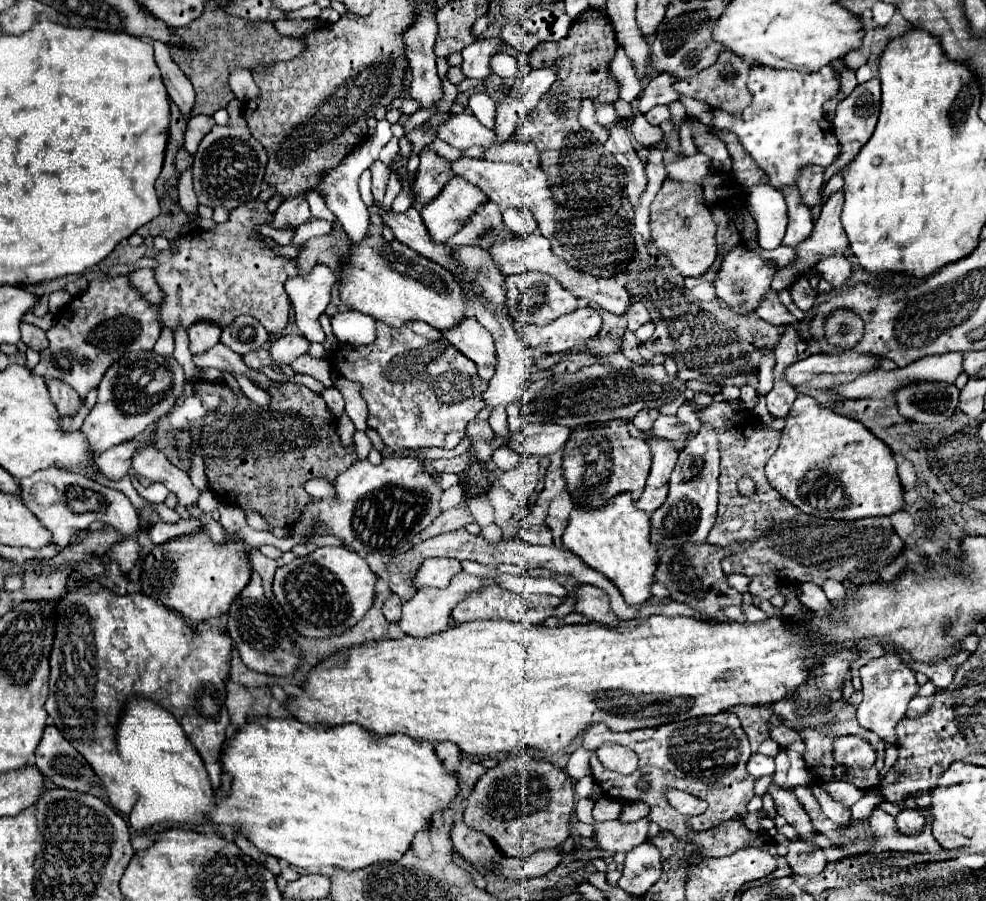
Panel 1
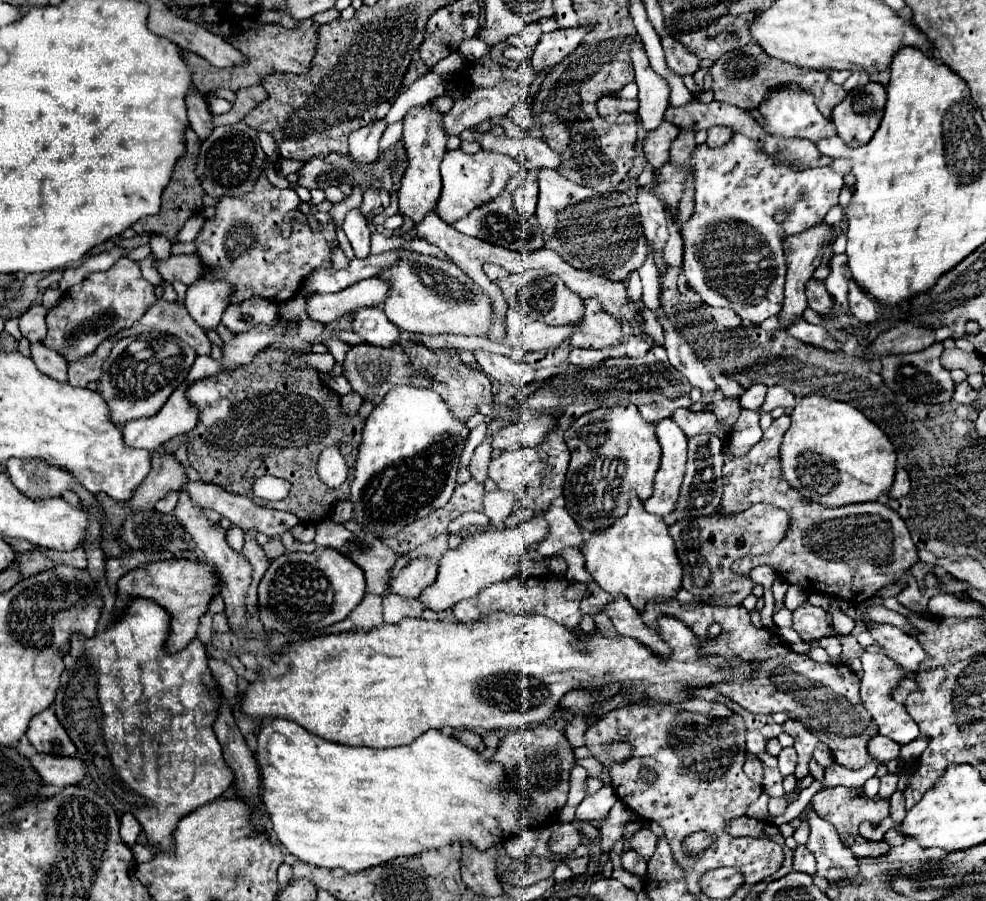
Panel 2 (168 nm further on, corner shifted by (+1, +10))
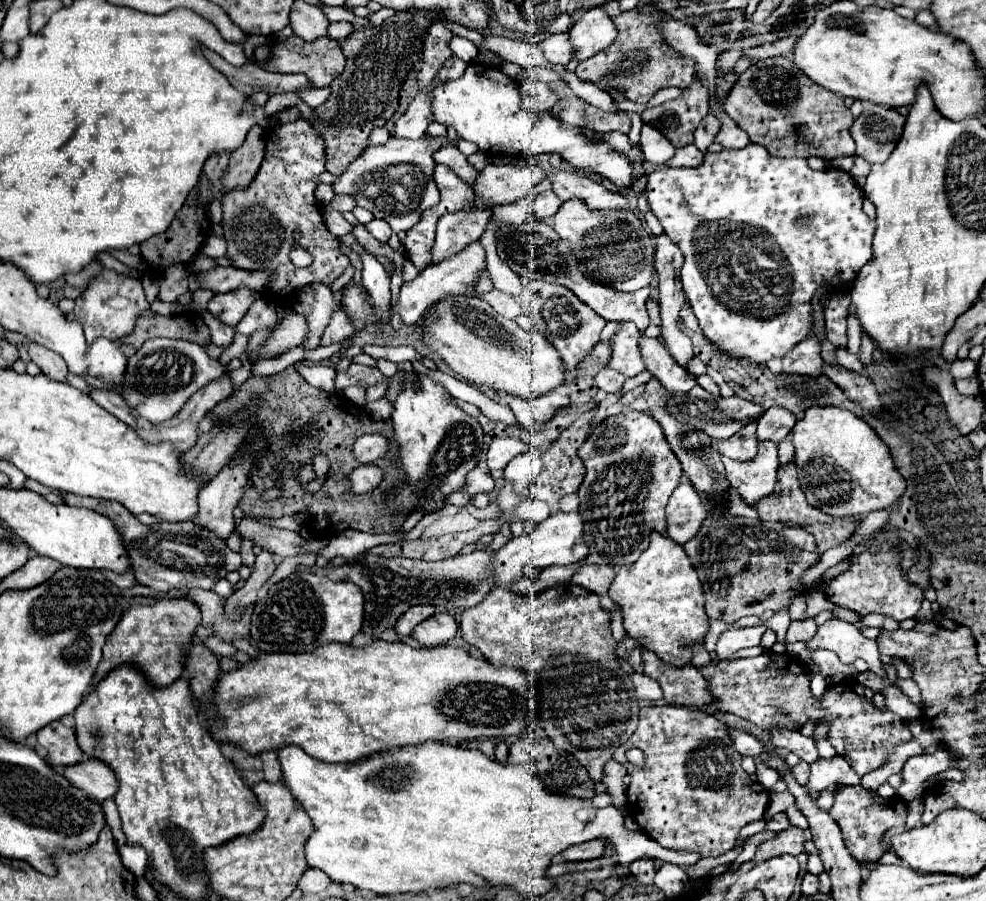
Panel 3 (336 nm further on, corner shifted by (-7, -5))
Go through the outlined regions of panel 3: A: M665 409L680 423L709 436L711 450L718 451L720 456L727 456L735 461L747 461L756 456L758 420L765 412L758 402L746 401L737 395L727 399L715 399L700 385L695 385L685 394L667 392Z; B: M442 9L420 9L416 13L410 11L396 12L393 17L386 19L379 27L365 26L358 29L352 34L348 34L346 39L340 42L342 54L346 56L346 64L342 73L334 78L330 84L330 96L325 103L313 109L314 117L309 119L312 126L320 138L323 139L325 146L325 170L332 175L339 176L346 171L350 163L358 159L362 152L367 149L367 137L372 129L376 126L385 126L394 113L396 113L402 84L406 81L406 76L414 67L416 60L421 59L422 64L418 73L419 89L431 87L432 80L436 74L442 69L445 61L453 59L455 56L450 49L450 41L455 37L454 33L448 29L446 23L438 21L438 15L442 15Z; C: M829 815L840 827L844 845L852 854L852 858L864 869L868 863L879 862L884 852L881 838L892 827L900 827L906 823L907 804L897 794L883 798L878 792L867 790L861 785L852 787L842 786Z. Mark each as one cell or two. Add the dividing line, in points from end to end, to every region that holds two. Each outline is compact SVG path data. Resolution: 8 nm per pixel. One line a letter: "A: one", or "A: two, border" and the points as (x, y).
A: two, border (758, 419), (753, 418), (733, 435), (725, 439), (714, 437), (710, 439)
B: two, border (437, 21), (429, 27), (425, 34), (420, 58)
C: one

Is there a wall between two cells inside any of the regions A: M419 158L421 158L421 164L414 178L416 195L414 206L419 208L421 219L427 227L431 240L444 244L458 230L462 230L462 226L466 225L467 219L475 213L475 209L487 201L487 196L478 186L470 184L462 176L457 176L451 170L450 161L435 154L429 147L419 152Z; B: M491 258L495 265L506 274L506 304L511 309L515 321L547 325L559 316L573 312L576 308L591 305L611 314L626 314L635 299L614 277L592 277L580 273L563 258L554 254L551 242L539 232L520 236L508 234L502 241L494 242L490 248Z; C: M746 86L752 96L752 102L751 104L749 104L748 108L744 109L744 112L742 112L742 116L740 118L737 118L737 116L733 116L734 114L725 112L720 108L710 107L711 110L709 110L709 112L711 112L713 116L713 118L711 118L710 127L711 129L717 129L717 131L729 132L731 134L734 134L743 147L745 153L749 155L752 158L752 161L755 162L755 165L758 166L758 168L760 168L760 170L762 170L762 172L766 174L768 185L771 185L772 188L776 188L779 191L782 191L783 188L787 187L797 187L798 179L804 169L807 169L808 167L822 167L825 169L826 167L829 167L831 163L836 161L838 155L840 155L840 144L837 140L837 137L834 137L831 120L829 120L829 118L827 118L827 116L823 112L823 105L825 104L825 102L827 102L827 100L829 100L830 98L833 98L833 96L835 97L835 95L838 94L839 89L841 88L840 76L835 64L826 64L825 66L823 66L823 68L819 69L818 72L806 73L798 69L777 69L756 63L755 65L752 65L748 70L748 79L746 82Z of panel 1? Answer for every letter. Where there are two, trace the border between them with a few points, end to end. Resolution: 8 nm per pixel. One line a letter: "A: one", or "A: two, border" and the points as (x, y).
A: two, border (455, 174), (437, 195), (419, 208)
B: two, border (506, 276), (527, 270), (546, 272), (571, 293), (581, 296), (587, 303)
C: one

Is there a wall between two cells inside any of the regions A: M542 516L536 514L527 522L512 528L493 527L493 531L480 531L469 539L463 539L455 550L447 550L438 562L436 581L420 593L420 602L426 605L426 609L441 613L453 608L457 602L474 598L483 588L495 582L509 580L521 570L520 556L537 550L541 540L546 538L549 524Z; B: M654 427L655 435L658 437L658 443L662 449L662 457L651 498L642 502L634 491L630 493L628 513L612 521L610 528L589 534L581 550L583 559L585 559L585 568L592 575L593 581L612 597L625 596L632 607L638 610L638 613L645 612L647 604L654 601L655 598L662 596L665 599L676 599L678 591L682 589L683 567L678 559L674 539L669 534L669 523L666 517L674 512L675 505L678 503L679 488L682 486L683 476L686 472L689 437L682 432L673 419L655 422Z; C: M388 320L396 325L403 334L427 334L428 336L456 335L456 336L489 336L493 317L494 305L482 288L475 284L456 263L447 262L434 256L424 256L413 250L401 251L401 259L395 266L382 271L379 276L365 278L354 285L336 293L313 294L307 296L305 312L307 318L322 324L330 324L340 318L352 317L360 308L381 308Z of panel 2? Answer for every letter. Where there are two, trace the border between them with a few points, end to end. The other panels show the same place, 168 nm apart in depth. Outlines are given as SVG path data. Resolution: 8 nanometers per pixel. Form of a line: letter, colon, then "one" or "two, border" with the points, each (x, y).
A: one
B: two, border (643, 502), (642, 505), (648, 511), (665, 518)
C: two, border (378, 276), (388, 283), (388, 294), (383, 306)

